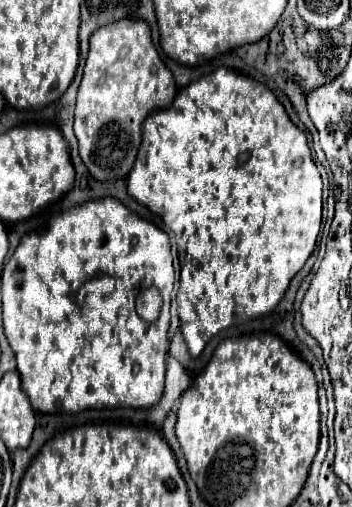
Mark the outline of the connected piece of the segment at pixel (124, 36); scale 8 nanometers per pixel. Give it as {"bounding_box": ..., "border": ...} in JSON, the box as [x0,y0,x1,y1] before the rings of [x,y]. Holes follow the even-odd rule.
{"bounding_box":[74,19,174,181],"border":[[[124,19],[96,29],[90,37],[90,51],[74,109],[74,133],[80,143],[80,157],[90,175],[98,181],[124,179],[134,165],[142,141],[142,121],[150,111],[168,107],[174,95],[174,77],[162,63],[146,21]],[[112,153],[122,153],[122,157],[114,165],[100,165],[102,159],[110,161]]]}

